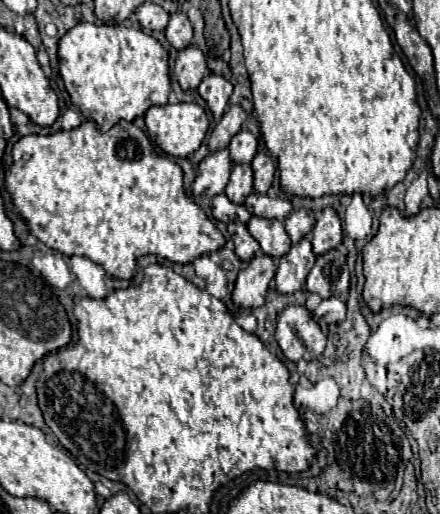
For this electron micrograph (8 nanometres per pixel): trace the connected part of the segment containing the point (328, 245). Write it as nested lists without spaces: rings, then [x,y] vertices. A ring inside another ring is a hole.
[[[324,208],[314,230],[312,230],[312,250],[314,254],[324,254],[342,242],[342,222],[334,208]]]

